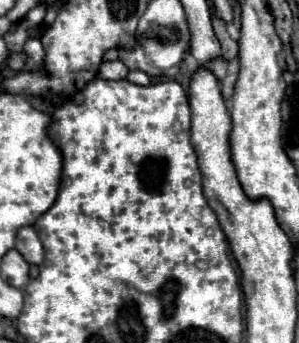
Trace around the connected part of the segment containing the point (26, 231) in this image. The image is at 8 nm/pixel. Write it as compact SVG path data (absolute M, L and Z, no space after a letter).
M22 226L16 232L16 250L24 256L24 260L28 264L40 264L44 258L42 242L32 226Z

